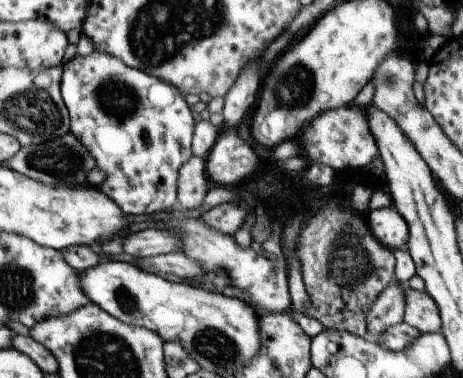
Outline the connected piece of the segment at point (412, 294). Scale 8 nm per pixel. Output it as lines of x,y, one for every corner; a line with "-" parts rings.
407,283
403,289
406,291
404,322
421,334
442,332
441,315
433,299
426,292
411,289

